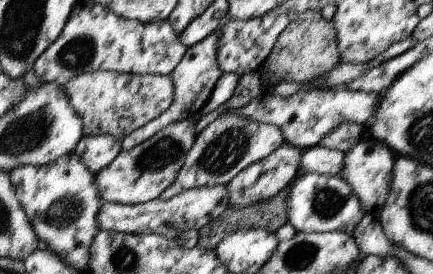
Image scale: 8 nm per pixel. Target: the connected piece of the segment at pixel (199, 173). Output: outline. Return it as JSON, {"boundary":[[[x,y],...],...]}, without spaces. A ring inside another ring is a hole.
{"boundary":[[[225,113],[200,131],[179,176],[159,197],[166,201],[187,189],[226,185],[241,169],[264,159],[283,144],[284,134],[277,125],[257,123],[247,118],[239,118],[235,114]]]}

